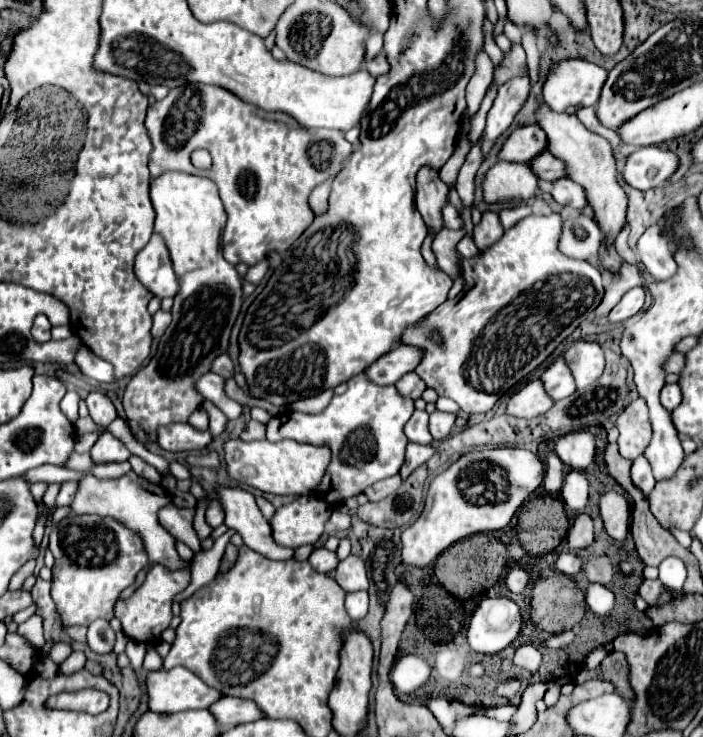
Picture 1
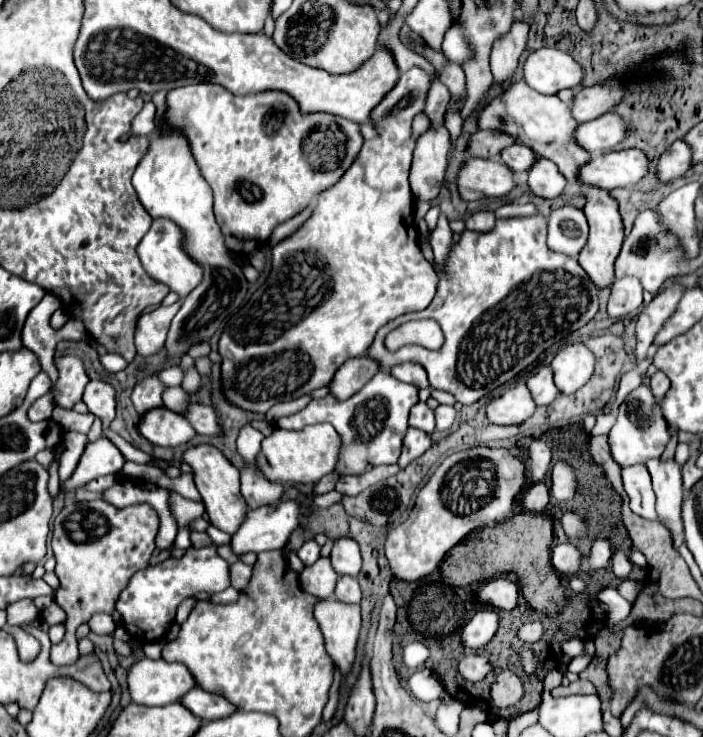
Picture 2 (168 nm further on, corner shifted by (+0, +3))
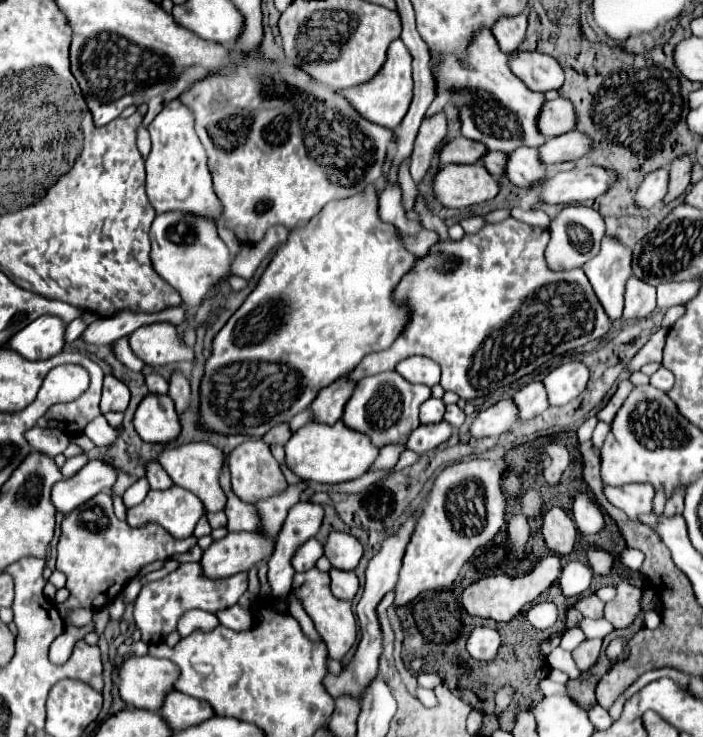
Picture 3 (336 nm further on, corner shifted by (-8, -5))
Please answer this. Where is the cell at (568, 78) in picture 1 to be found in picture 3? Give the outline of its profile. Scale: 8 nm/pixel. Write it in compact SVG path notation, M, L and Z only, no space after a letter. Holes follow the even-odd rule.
M517 52L509 62L513 74L525 82L533 92L561 90L565 82L565 72L559 62L549 54L539 52Z

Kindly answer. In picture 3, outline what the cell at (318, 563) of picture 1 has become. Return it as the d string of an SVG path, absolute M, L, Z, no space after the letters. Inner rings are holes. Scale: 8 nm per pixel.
M311 538L303 546L297 548L291 564L293 564L295 572L307 572L307 570L311 570L317 564L317 560L321 556L323 556L323 546L315 538Z

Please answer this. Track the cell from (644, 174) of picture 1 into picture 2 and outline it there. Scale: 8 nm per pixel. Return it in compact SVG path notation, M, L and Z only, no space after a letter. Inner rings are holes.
M621 150L591 158L579 168L577 178L587 186L613 190L637 184L645 176L645 172L647 158L641 150Z

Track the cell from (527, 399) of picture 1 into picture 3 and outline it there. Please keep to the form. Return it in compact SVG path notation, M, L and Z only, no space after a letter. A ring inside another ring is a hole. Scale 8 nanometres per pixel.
M501 400L487 410L479 412L475 422L471 424L471 434L475 438L483 436L501 436L513 428L515 422L519 422L519 410L515 410L513 400Z

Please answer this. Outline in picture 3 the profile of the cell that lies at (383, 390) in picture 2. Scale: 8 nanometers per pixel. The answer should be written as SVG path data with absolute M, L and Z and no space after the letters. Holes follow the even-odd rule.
M381 372L359 380L351 400L345 406L343 424L367 434L375 446L383 448L387 444L405 444L411 430L419 426L419 406L431 396L431 388L423 384L411 384L397 372Z

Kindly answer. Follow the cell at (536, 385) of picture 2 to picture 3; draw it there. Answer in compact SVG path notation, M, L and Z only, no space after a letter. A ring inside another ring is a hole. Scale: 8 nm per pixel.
M531 382L531 384L527 384L523 390L515 392L513 400L519 406L521 420L535 418L535 416L543 414L549 408L547 392L543 390L543 382Z

